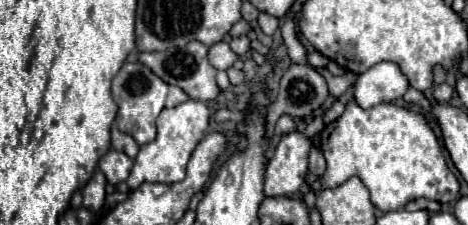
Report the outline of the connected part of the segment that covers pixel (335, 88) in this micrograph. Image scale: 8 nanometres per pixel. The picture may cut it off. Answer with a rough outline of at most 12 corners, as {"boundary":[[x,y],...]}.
{"boundary":[[317,69],[327,79],[329,93],[335,99],[353,83],[355,73],[333,77],[327,69]]}

